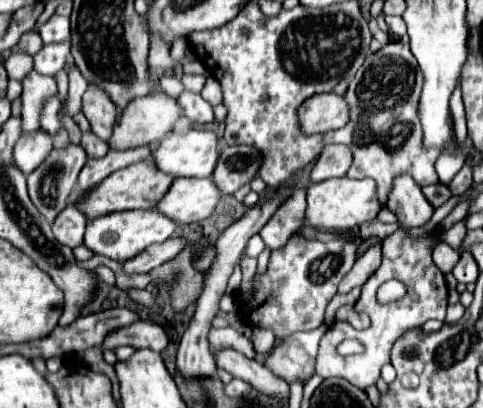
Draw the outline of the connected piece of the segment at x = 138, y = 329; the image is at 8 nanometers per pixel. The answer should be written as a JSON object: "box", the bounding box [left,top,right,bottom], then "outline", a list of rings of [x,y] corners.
{"box":[103,320,169,352],"outline":[[[139,320],[131,326],[125,326],[109,334],[103,342],[103,349],[105,351],[117,346],[133,346],[133,348],[149,348],[153,352],[163,352],[167,344],[169,344],[169,336],[161,326]]]}

